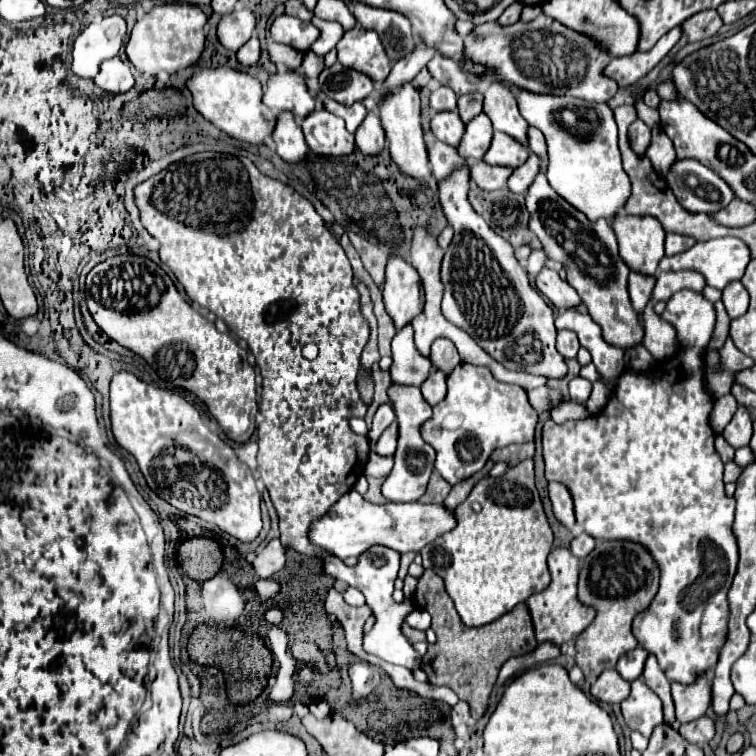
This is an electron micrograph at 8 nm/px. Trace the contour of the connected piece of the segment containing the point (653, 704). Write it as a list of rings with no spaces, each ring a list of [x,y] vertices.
[[[639,677],[631,685],[631,695],[621,703],[625,723],[631,731],[639,731],[643,737],[651,737],[653,729],[663,723],[661,699]]]

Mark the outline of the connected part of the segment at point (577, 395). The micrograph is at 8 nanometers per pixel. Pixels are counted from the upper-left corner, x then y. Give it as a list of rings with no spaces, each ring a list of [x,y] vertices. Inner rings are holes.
[[[575,377],[571,383],[569,383],[569,397],[575,401],[575,403],[585,403],[591,395],[591,381],[583,379],[583,377]]]

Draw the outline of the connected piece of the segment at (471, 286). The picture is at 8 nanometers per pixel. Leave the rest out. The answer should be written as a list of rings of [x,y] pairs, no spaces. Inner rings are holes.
[[[459,165],[459,169],[455,169],[449,177],[445,177],[445,181],[439,181],[441,207],[443,207],[445,217],[449,219],[449,225],[455,229],[455,237],[453,237],[449,249],[445,251],[445,259],[443,259],[443,267],[441,267],[441,281],[445,285],[443,315],[451,323],[455,323],[463,331],[467,331],[493,359],[503,363],[507,369],[527,371],[533,375],[543,375],[547,379],[563,379],[567,375],[567,365],[555,347],[557,329],[553,325],[551,307],[541,297],[541,293],[537,293],[531,287],[525,269],[521,269],[519,261],[513,255],[513,247],[503,237],[499,237],[493,229],[489,229],[489,225],[471,209],[471,205],[467,201],[467,191],[469,191],[469,165]],[[525,335],[535,335],[537,343],[535,345],[529,343],[529,359],[515,359],[515,353],[517,353],[515,345]]]

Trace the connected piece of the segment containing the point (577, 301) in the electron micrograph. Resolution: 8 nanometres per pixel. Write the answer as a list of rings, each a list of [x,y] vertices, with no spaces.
[[[543,269],[537,275],[537,289],[557,307],[557,309],[573,309],[581,305],[581,297],[559,277],[557,271]]]

